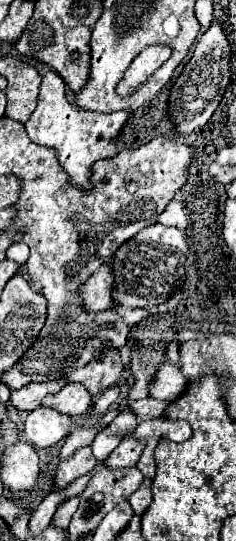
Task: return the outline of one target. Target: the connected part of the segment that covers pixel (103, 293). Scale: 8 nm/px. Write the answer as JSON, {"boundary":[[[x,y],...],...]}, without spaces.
{"boundary":[[[108,260],[104,266],[100,266],[82,286],[80,296],[86,310],[100,312],[114,308],[112,300],[112,288],[114,288],[114,276],[112,276],[112,260]]]}

